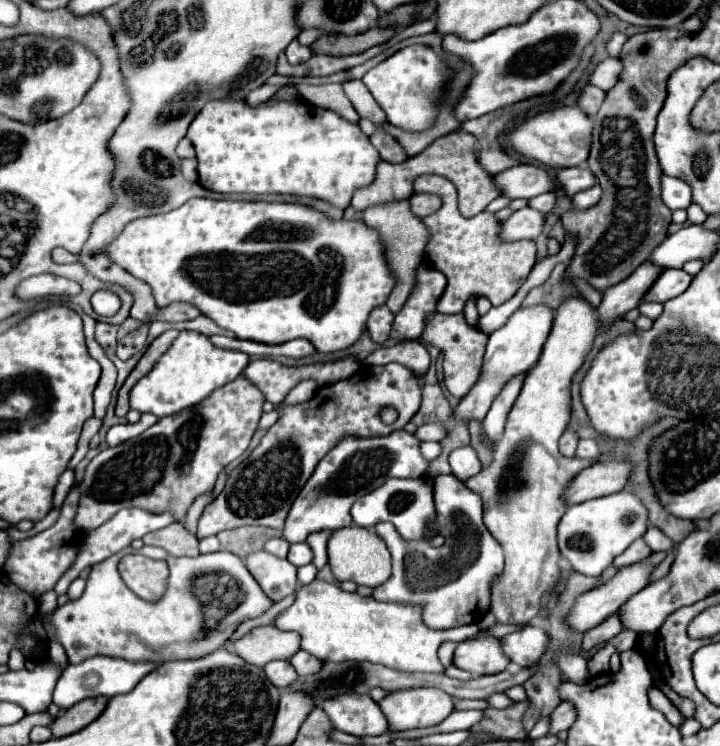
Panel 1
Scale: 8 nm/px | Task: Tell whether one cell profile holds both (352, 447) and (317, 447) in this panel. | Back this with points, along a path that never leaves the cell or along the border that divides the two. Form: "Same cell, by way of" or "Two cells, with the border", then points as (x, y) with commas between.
Two cells, with the border (296, 498), (312, 476), (312, 473), (316, 470), (318, 463), (345, 438), (349, 436), (362, 439), (383, 437), (390, 435), (394, 431), (404, 429)

